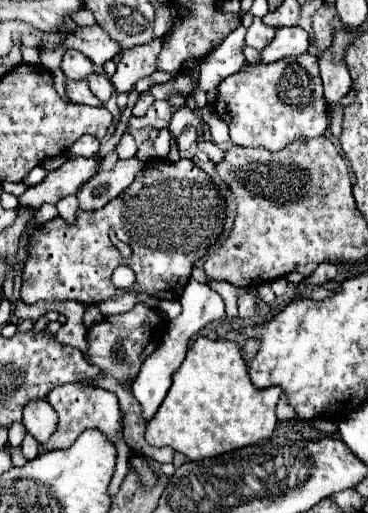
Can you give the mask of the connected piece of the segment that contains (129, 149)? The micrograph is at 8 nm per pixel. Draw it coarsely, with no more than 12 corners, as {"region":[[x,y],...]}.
{"region":[[124,133],[116,145],[120,159],[136,155],[136,141],[130,133]]}

